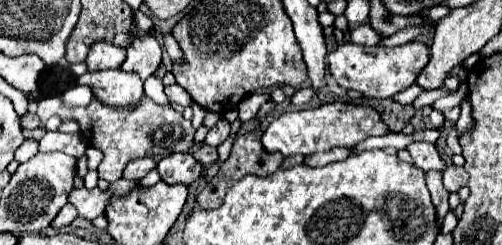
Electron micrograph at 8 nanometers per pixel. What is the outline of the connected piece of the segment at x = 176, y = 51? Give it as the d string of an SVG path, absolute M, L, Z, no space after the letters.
M168 33L168 35L164 35L164 47L166 47L166 51L168 51L168 55L176 61L176 59L180 59L182 57L182 51L180 51L180 47L178 47L178 43L176 43L176 39Z

